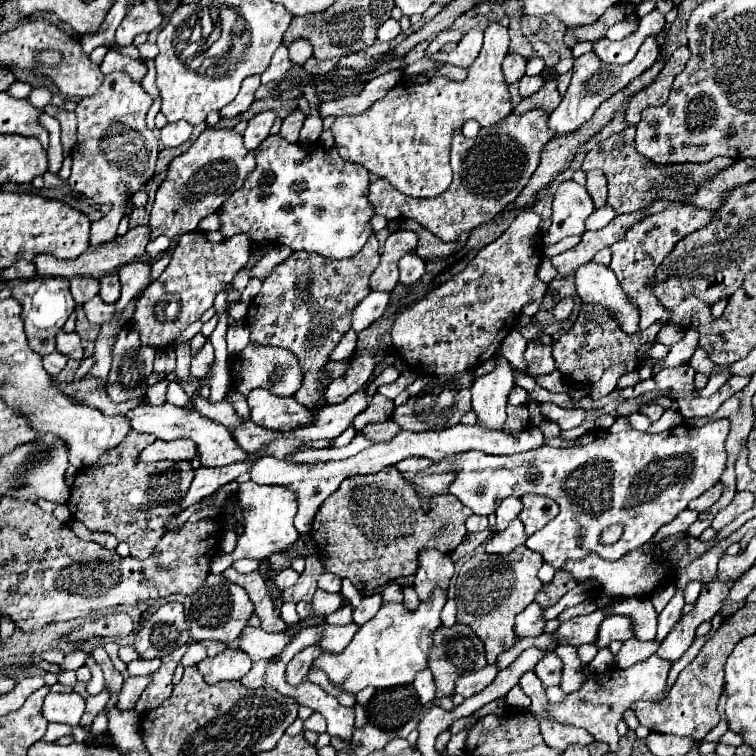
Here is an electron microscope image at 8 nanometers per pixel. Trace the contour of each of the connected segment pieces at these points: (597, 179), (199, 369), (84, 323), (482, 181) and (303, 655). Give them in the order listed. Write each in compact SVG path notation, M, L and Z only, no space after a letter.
M589 170L587 172L585 188L591 194L595 208L601 208L607 204L607 184L605 184L605 174L601 170Z
M207 340L205 346L199 350L199 354L193 356L193 360L191 360L191 376L203 378L211 370L211 366L213 366L213 346Z
M77 306L77 328L75 328L75 332L77 332L77 334L81 336L81 340L83 340L85 358L89 358L89 356L93 354L93 348L95 348L95 340L97 340L97 334L99 334L99 326L89 324L89 320L85 318L81 306Z
M529 110L523 116L507 116L505 120L481 128L477 138L465 138L461 132L451 142L451 168L453 182L439 198L411 198L401 194L387 180L371 184L369 200L377 214L395 218L411 218L431 230L443 242L457 242L463 232L471 232L483 222L493 220L507 204L511 204L519 192L527 186L531 174L539 166L539 156L545 144L555 136L547 126L543 110Z
M309 646L309 648L305 648L303 652L299 652L299 654L287 664L287 674L285 674L287 684L299 686L299 684L305 680L307 670L311 668L313 660L315 660L319 654L321 654L321 648L319 648L319 646Z

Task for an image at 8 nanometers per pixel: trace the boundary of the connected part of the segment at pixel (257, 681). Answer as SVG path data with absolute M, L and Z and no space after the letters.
M261 660L261 662L255 662L251 672L245 674L239 682L245 686L245 688L259 688L263 686L263 676L265 676L265 668L267 668L267 660Z

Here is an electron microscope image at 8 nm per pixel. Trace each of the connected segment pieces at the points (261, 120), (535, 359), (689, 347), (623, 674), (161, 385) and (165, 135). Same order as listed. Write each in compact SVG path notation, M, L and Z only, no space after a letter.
M261 112L257 116L253 116L249 120L249 126L243 134L243 140L245 140L245 148L247 150L255 150L267 136L269 136L269 130L275 122L275 112Z
M531 340L529 348L525 352L525 360L529 366L529 376L535 374L549 374L555 368L553 362L553 348L547 344L541 344L539 340Z
M689 330L685 332L683 340L679 340L677 344L671 346L669 354L663 358L663 364L665 366L679 366L679 364L687 364L691 354L695 352L695 346L697 346L697 340L699 340L699 332L695 330Z
M657 654L651 658L627 668L611 668L611 672L605 674L593 674L589 680L573 694L567 694L561 704L549 704L547 712L565 724L573 724L579 728L585 728L595 740L607 742L609 750L615 752L619 744L619 734L617 734L617 724L621 722L625 710L637 702L637 700L657 700L661 692L665 690L665 680L671 670L669 662L663 662Z
M165 378L165 380L157 382L155 386L151 386L149 392L147 392L147 402L149 402L149 404L165 404L167 384L169 384L169 382L167 382L167 378Z
M175 122L175 124L167 124L163 130L161 130L161 142L165 148L177 148L181 146L183 142L189 140L193 132L193 126L189 122Z

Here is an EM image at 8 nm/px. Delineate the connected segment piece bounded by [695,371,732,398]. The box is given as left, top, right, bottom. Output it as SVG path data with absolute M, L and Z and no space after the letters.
M727 371L711 375L707 385L703 389L695 391L695 396L706 398L713 395L730 377L732 375Z

